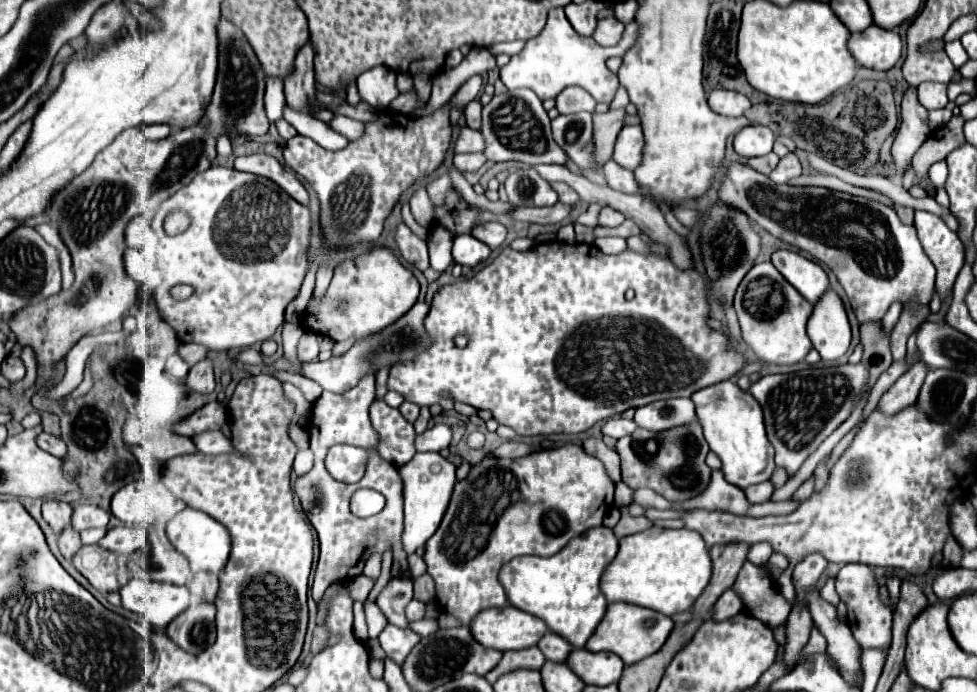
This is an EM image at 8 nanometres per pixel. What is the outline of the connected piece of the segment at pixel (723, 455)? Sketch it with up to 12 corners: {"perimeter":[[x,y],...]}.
{"perimeter":[[734,381],[690,399],[726,481],[776,469],[760,403]]}

